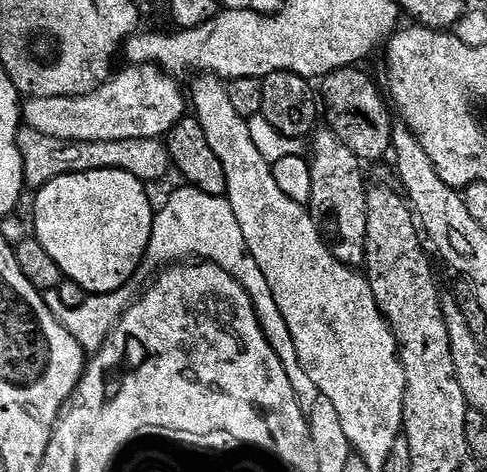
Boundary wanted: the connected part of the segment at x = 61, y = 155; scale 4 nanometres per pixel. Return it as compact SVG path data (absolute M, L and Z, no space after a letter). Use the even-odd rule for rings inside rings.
M22 126L17 132L17 148L23 157L25 185L29 189L39 189L55 181L55 177L103 169L126 171L142 183L152 185L156 179L163 178L168 171L171 171L169 149L161 139L61 141L59 137L47 137L44 133L35 133L30 127Z

